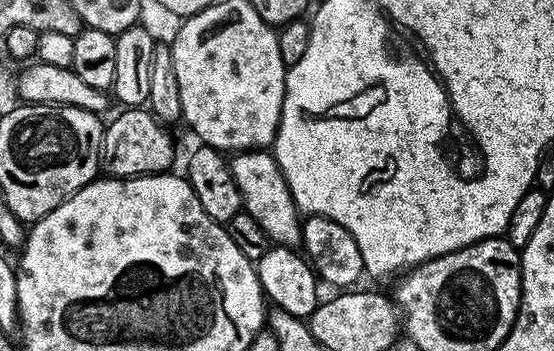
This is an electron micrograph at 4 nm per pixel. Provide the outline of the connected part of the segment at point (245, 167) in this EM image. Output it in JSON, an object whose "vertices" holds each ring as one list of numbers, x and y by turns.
{"vertices":[[271,150,242,151,233,154,230,159,230,173,234,173,234,181,238,185,243,214,254,217,254,221,262,225,262,229,273,244,293,249,299,248,302,243,302,215,296,209,294,197,286,185,286,177]]}

